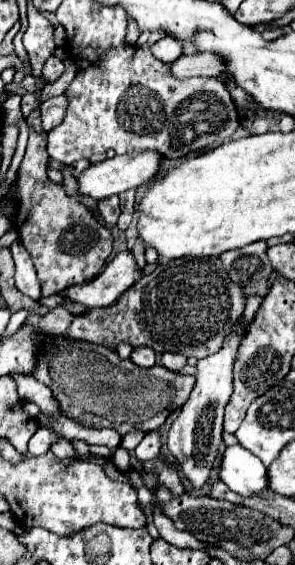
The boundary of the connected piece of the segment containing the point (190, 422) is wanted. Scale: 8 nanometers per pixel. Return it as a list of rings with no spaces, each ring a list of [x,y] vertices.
[[[240,320],[234,322],[232,332],[226,336],[224,346],[214,356],[208,356],[204,360],[198,360],[198,374],[196,374],[196,386],[188,398],[188,402],[182,406],[180,416],[174,420],[170,432],[168,432],[168,450],[180,464],[184,476],[192,482],[196,490],[204,490],[212,480],[214,462],[218,458],[218,446],[222,440],[222,416],[224,406],[230,400],[232,394],[232,364],[236,356],[238,342],[244,334],[244,328],[240,326]]]

